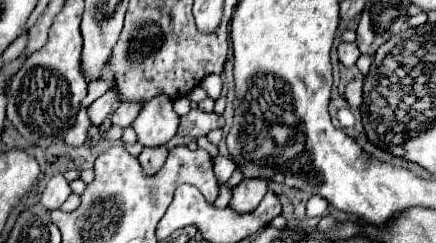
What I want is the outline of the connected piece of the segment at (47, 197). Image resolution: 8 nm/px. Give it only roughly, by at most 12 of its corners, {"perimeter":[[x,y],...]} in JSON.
{"perimeter":[[62,174],[46,184],[40,202],[56,210],[72,194]]}

